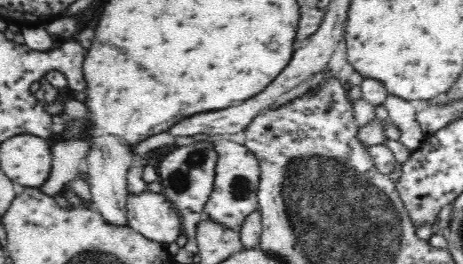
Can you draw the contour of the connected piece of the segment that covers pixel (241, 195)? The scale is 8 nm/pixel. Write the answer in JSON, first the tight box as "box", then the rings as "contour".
{"box":[194,134,260,229],"contour":[[[196,134],[194,143],[212,142],[217,151],[217,168],[215,168],[215,188],[205,204],[205,216],[225,227],[237,229],[252,212],[259,209],[257,184],[260,178],[260,166],[256,156],[245,146],[230,142],[226,136],[207,136]]]}

